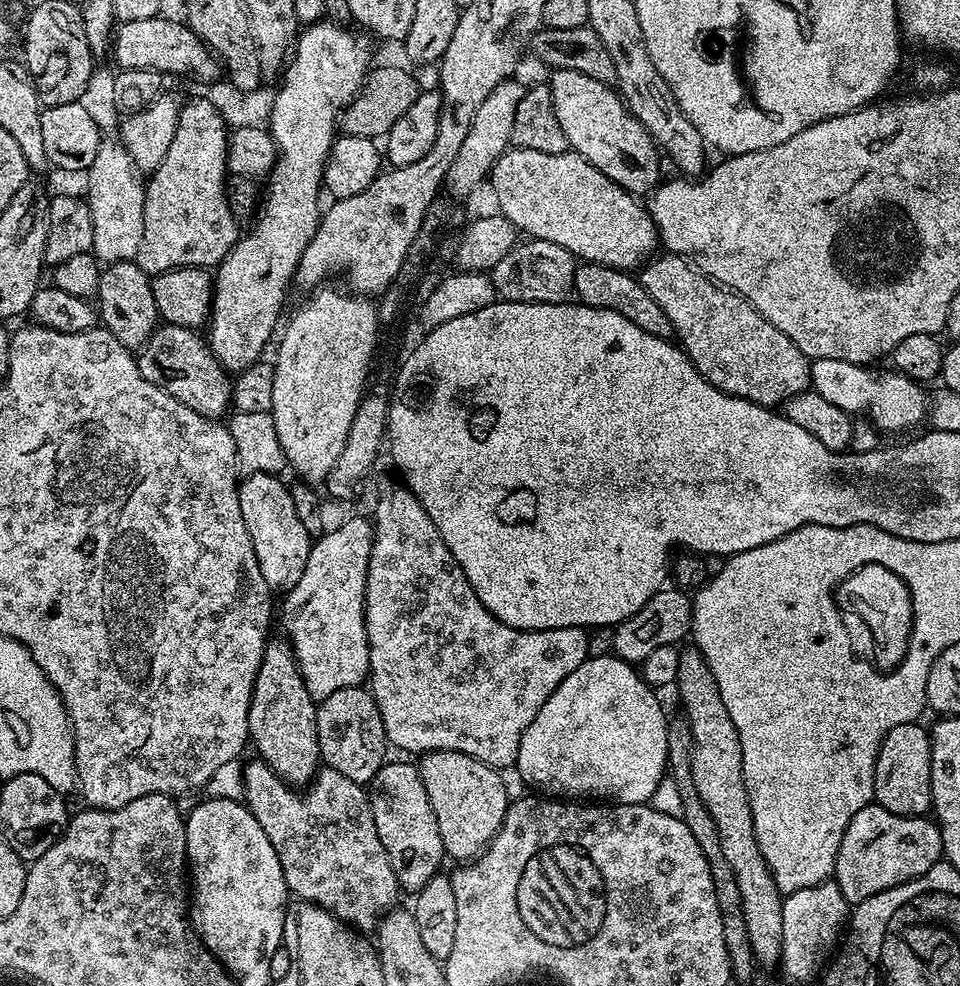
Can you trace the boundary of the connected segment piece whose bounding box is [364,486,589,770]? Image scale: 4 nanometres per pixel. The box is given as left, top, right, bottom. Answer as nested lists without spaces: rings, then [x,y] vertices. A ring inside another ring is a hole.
[[[407,486],[392,488],[380,496],[380,502],[376,506],[374,515],[374,533],[372,535],[372,553],[368,559],[368,577],[366,578],[366,594],[364,595],[364,621],[366,622],[366,634],[368,635],[368,649],[370,650],[370,662],[368,671],[370,673],[370,691],[376,700],[378,710],[382,714],[382,726],[388,735],[389,745],[393,749],[401,748],[404,752],[416,752],[423,754],[434,750],[454,750],[462,754],[470,754],[482,762],[486,762],[494,769],[510,768],[515,765],[518,758],[518,746],[526,726],[538,718],[538,710],[546,706],[546,698],[558,690],[558,686],[582,662],[589,659],[588,637],[589,633],[583,628],[555,628],[555,630],[542,630],[541,632],[527,632],[518,630],[514,626],[506,626],[474,594],[462,566],[450,554],[446,542],[442,542],[442,534],[438,534],[438,526],[430,522],[430,514],[418,502],[415,494]]]

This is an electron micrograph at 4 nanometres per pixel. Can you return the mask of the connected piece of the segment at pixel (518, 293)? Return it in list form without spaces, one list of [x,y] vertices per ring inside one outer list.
[[[529,239],[517,243],[510,254],[506,254],[506,258],[502,258],[502,262],[492,268],[490,275],[500,300],[523,304],[563,304],[573,295],[572,283],[577,267],[577,257],[562,246],[554,246],[554,242],[545,240]]]

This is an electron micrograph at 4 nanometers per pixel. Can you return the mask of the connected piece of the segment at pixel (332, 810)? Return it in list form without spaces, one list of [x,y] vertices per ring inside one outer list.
[[[252,758],[249,764],[243,765],[244,769],[244,794],[243,803],[252,811],[254,818],[258,818],[258,826],[266,830],[266,838],[270,838],[270,846],[274,846],[274,854],[278,854],[278,862],[282,866],[284,881],[288,884],[288,891],[293,897],[308,900],[311,904],[317,904],[319,908],[324,908],[328,912],[333,912],[338,919],[345,924],[368,934],[380,923],[381,916],[386,912],[391,912],[397,907],[399,896],[402,896],[402,889],[394,870],[390,866],[390,858],[386,858],[386,846],[382,846],[382,838],[378,838],[378,826],[374,826],[374,814],[372,813],[372,802],[369,793],[361,785],[354,783],[346,774],[338,774],[338,770],[324,766],[317,772],[312,783],[303,790],[297,790],[293,785],[285,784],[284,780],[268,764],[259,758]]]

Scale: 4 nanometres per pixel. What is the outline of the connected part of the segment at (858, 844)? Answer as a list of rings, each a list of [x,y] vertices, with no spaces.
[[[878,803],[867,804],[854,818],[850,818],[850,826],[846,826],[846,834],[842,834],[842,846],[838,846],[834,883],[838,890],[848,899],[849,905],[855,906],[866,898],[874,898],[874,894],[882,894],[882,890],[890,890],[894,886],[902,886],[930,870],[930,866],[941,863],[944,855],[944,843],[940,833],[940,825],[935,819],[922,816],[899,816],[886,810]]]

